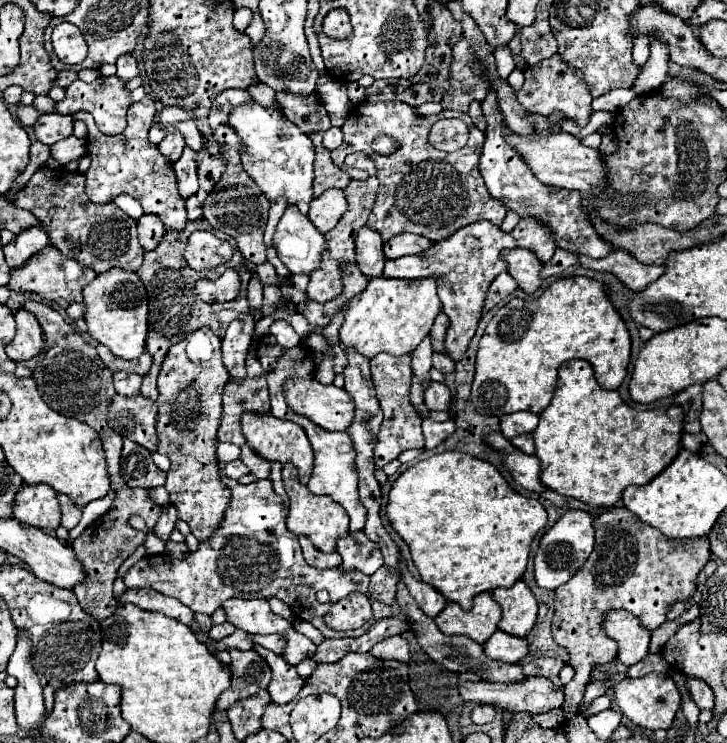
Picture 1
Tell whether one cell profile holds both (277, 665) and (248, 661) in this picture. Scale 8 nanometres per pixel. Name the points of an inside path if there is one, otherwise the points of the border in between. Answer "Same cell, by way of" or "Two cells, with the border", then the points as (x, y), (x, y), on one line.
Two cells, with the border (253, 649), (270, 666), (272, 679), (267, 689)

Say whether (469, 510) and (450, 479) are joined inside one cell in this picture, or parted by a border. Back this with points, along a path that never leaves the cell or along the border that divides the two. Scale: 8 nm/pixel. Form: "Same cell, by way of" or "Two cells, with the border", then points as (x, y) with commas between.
Same cell, by way of (465, 487)

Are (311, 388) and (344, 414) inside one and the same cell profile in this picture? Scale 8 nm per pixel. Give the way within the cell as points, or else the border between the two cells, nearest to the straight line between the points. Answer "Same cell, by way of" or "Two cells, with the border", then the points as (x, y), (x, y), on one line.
Same cell, by way of (336, 419), (346, 416)

